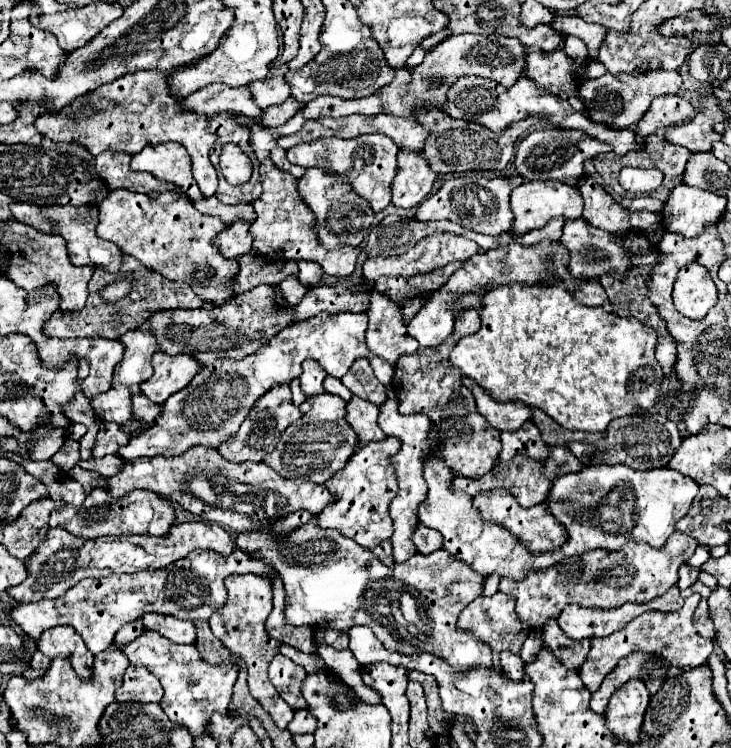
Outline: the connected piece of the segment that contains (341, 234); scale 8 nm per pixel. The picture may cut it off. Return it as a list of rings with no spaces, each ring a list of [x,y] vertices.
[[[308,169],[300,179],[298,179],[298,193],[302,201],[312,209],[316,215],[316,235],[320,239],[320,245],[326,249],[334,249],[336,245],[352,245],[358,247],[364,239],[364,231],[368,235],[368,229],[374,221],[374,211],[370,209],[368,201],[356,195],[350,185],[340,179],[338,175],[328,175],[324,169]]]

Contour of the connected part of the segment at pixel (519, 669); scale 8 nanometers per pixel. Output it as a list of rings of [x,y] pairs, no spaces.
[[[500,653],[500,667],[502,667],[502,673],[508,675],[508,679],[512,681],[522,681],[524,679],[524,661],[520,659],[520,655],[514,655],[514,653]]]

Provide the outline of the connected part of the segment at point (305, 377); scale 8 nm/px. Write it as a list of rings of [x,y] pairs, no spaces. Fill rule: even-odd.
[[[308,359],[304,361],[304,373],[300,375],[300,385],[302,385],[302,391],[310,397],[310,395],[316,395],[316,393],[324,393],[324,369],[320,369],[320,365],[316,365],[316,361]]]

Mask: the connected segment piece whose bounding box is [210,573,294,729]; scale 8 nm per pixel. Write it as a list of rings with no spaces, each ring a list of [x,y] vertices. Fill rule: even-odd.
[[[232,575],[226,579],[226,589],[228,589],[228,601],[224,609],[214,611],[210,617],[210,627],[212,633],[224,643],[226,649],[230,649],[234,655],[238,655],[248,669],[248,687],[252,697],[272,715],[274,723],[278,729],[286,729],[290,719],[294,717],[294,709],[286,705],[286,701],[276,693],[276,687],[268,679],[268,663],[274,659],[278,653],[278,641],[268,637],[266,631],[266,619],[272,611],[272,583],[266,577],[260,575]]]

